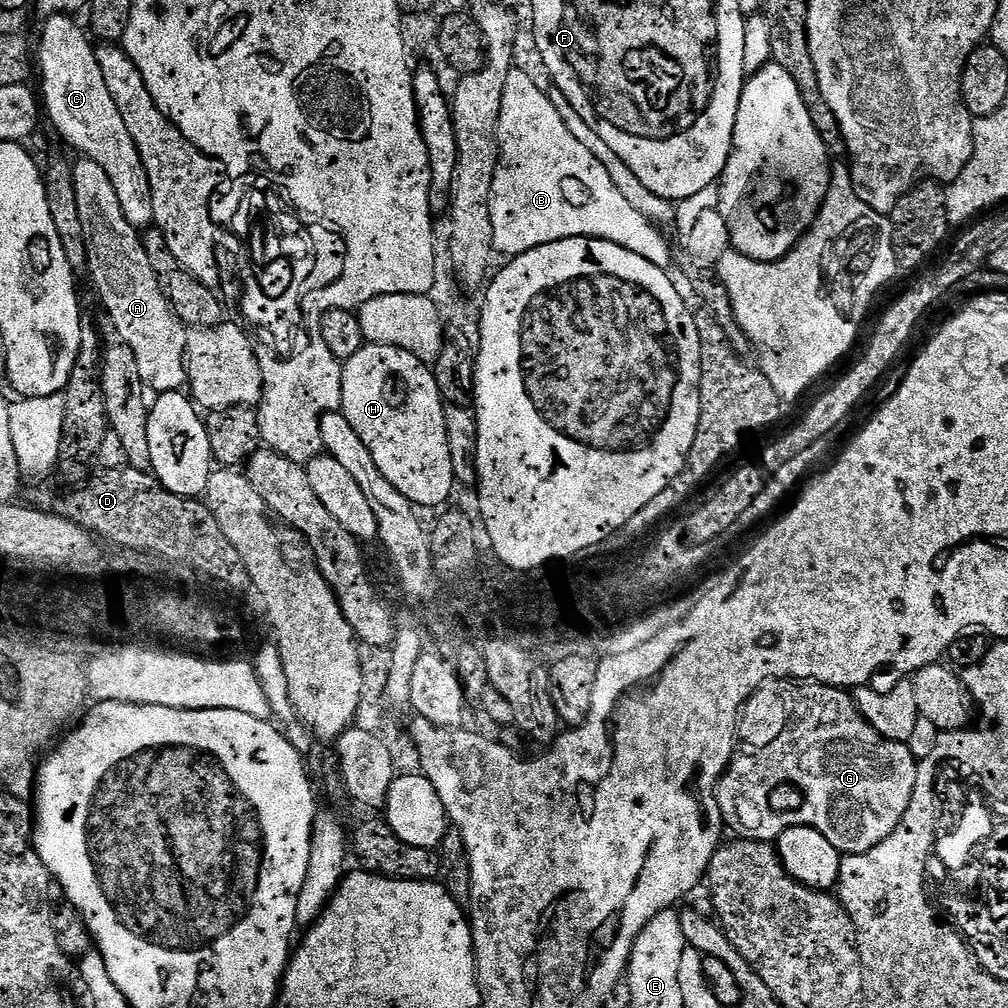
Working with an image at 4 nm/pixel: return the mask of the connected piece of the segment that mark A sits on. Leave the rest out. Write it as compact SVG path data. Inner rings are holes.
M80 158L72 164L74 193L77 195L78 215L81 218L88 251L88 271L90 281L96 287L108 311L107 319L116 327L116 335L123 340L130 350L134 350L134 358L138 360L138 374L144 379L153 393L179 392L185 387L188 378L186 357L188 354L188 334L186 327L168 302L168 297L160 289L158 278L150 266L150 258L144 249L144 241L137 225L131 224L122 210L122 202L118 202L118 194L114 190L114 182L98 162Z

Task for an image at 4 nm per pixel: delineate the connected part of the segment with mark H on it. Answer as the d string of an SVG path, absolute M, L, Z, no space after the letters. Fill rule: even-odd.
M365 343L364 348L354 354L354 358L343 361L342 367L340 408L350 426L358 430L358 438L366 442L366 450L370 450L386 482L394 485L417 509L436 508L446 503L452 496L452 488L457 487L457 482L444 417L446 401L438 390L435 371L406 350L369 343Z

